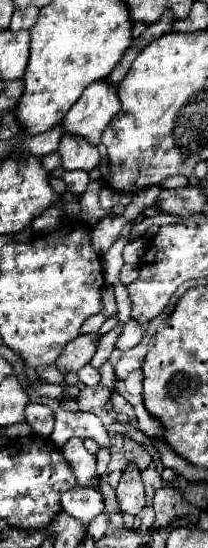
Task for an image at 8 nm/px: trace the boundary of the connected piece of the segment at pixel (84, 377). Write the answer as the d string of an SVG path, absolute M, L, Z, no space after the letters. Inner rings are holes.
M92 365L82 367L82 369L78 371L78 377L80 377L80 381L82 381L84 385L88 385L88 387L96 387L96 385L100 383L100 373L98 373L98 369L92 367Z

